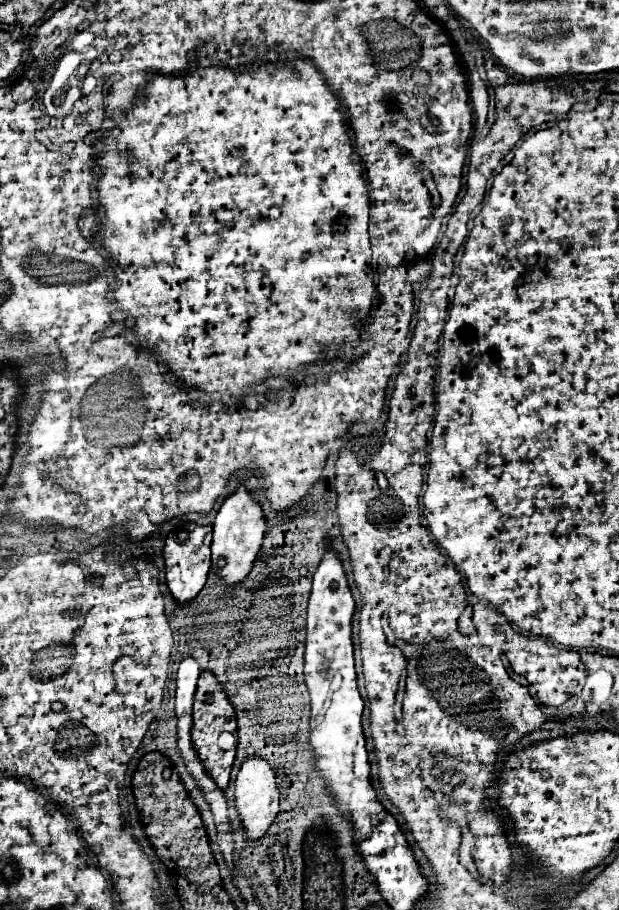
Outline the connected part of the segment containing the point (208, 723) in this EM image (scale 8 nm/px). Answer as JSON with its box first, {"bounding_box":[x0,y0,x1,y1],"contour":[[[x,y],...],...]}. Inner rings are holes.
{"bounding_box":[192,670,236,790],"contour":[[[204,670],[200,674],[198,680],[198,688],[196,688],[196,696],[194,696],[194,724],[192,724],[192,742],[194,748],[200,756],[200,760],[204,762],[208,774],[216,780],[216,784],[224,790],[228,786],[228,778],[230,778],[230,770],[232,770],[232,762],[234,762],[234,754],[236,748],[236,710],[224,690],[224,686],[216,680],[216,674],[210,670]],[[220,732],[224,732],[220,735]],[[232,732],[232,733],[229,733]],[[218,746],[220,748],[218,748]]]}

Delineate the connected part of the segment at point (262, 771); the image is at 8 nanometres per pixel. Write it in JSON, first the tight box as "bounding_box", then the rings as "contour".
{"bounding_box":[234,756,280,840],"contour":[[[262,756],[246,758],[240,772],[238,772],[238,778],[236,778],[236,794],[234,796],[236,796],[236,808],[238,808],[244,828],[248,832],[248,838],[252,838],[252,840],[260,838],[278,814],[280,790],[278,790],[276,774],[274,774],[270,762],[264,760]]]}

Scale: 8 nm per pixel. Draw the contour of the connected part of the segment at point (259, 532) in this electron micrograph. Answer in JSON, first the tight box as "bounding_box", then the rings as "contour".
{"bounding_box":[212,484,266,584],"contour":[[[240,484],[230,496],[224,498],[216,520],[212,538],[212,568],[224,578],[226,584],[242,582],[252,570],[252,562],[260,552],[262,536],[266,534],[266,518],[262,506],[254,500],[254,492]]]}

